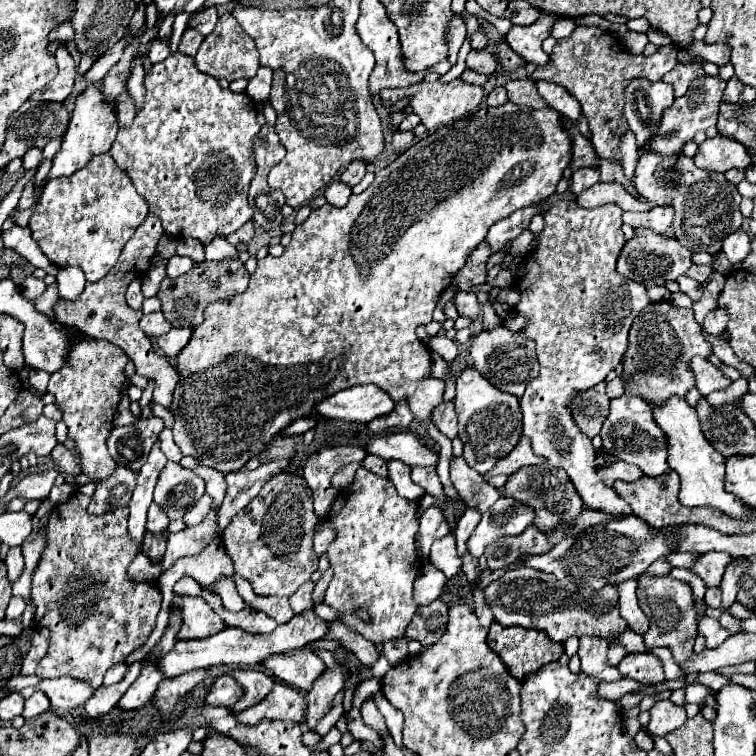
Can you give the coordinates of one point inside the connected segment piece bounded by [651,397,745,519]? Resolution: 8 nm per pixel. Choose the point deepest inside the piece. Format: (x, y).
(701, 468)

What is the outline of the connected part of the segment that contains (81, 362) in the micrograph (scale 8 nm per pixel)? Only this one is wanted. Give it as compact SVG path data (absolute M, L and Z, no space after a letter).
M77 341L71 347L67 365L50 374L47 392L57 397L57 403L63 409L63 421L69 427L69 437L75 441L75 449L81 457L83 475L93 481L107 479L117 467L107 451L107 437L113 429L113 415L121 401L121 385L127 381L123 373L125 363L127 357L123 351L107 341Z

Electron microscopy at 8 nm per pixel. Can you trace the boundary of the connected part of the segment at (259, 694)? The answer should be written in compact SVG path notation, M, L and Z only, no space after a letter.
M235 669L235 671L227 671L229 675L233 675L241 687L243 687L243 697L239 703L235 703L231 709L233 711L243 711L249 709L253 705L257 705L261 699L265 699L265 695L269 695L269 691L273 689L275 681L273 677L269 677L263 671L251 671L251 669Z

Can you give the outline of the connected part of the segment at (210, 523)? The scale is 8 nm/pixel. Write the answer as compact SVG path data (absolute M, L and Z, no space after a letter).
M215 507L205 517L203 523L195 527L185 527L179 533L169 533L167 551L163 557L163 569L171 567L179 557L201 553L213 539L217 539L217 513L219 513L219 507Z

